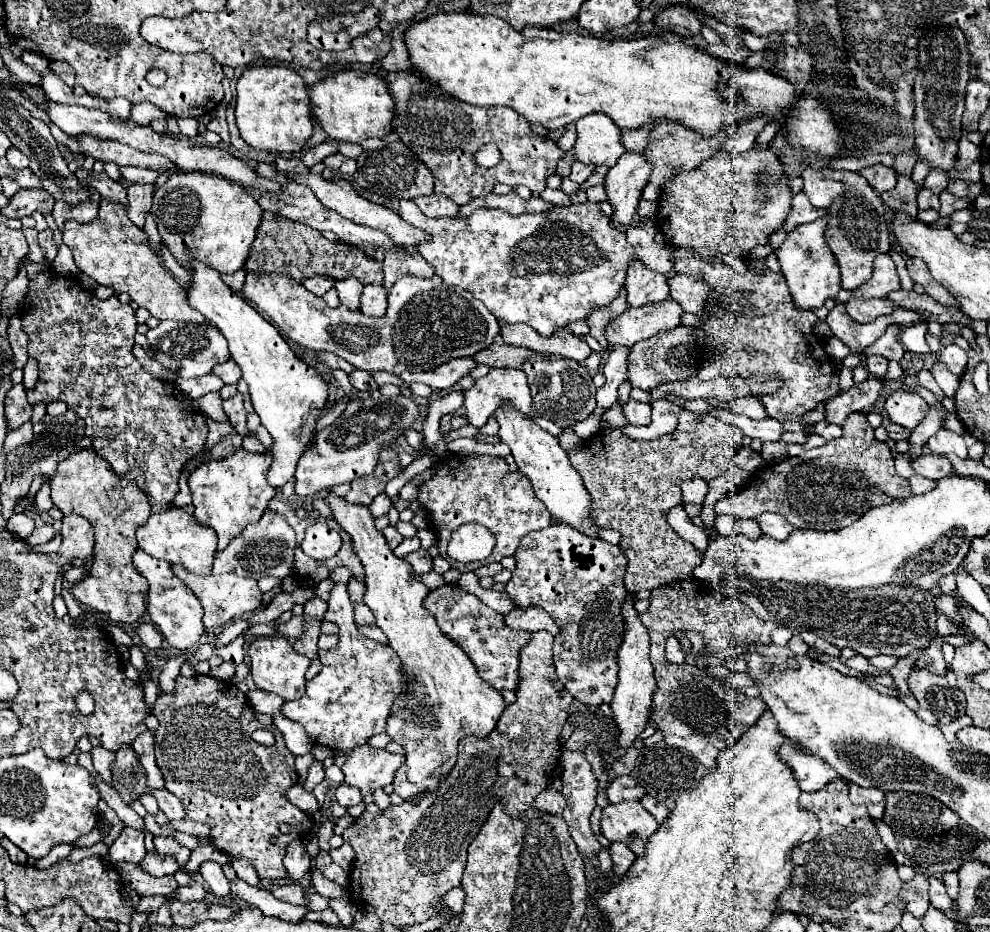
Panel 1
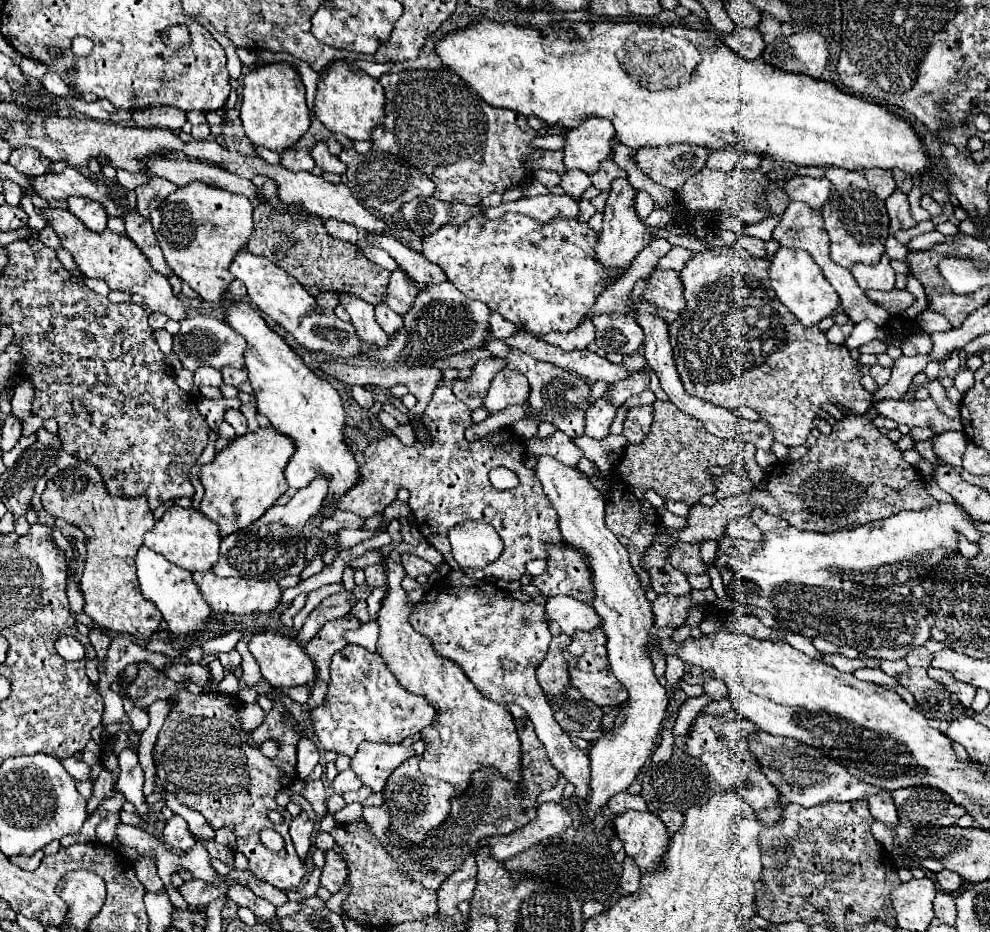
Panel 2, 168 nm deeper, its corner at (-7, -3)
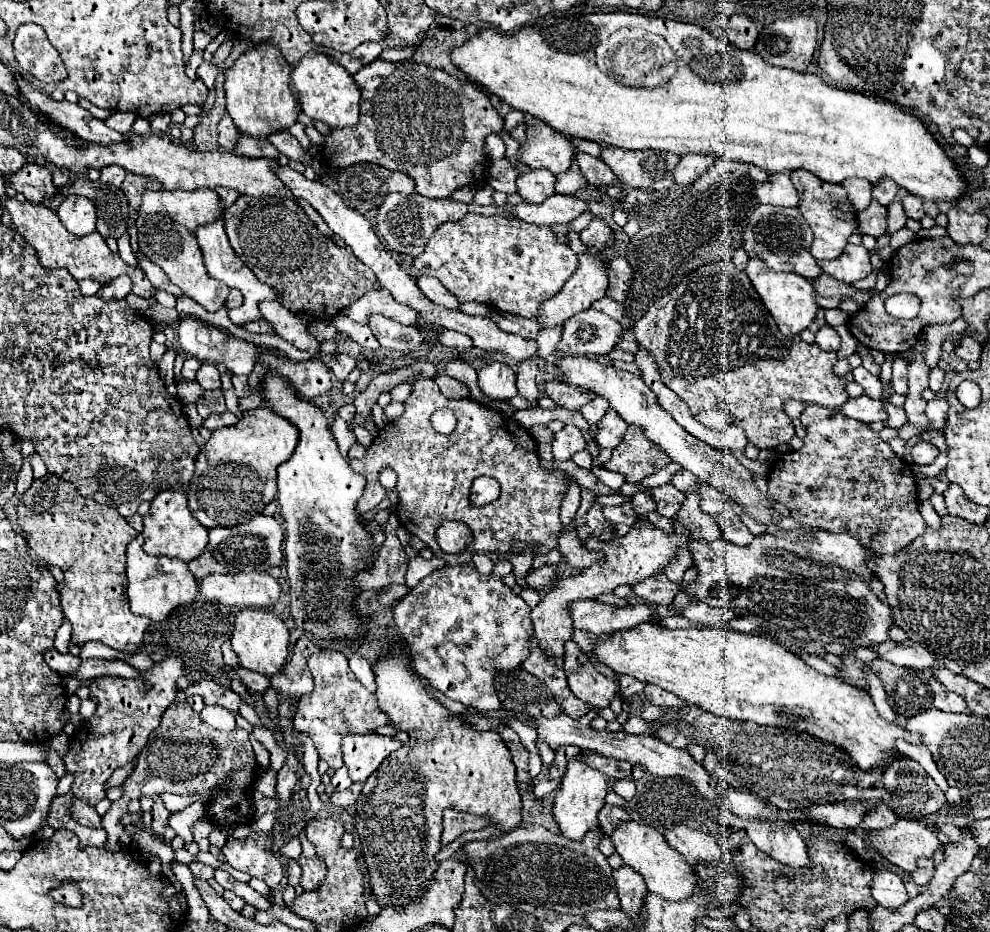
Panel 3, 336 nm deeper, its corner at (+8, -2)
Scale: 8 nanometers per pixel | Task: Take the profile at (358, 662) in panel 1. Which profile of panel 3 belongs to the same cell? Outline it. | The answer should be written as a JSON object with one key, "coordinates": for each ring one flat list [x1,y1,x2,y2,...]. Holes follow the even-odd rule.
{"coordinates":[[322,649,310,655,308,669,314,677,314,691,300,699,298,711,292,719,298,731,312,737,320,759,324,759,332,769,342,767,342,739,350,733,374,733,380,725,390,725,388,715,378,707,376,695,370,693,350,671,348,659,336,649]]}

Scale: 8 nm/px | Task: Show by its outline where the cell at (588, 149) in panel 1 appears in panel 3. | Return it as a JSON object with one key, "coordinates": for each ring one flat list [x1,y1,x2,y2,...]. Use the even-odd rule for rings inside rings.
{"coordinates":[[538,123,528,127,526,131,528,143,520,147,520,161,524,161,530,169,548,169,554,175,566,173,572,167,572,159,576,147,572,139,554,131,546,123]]}

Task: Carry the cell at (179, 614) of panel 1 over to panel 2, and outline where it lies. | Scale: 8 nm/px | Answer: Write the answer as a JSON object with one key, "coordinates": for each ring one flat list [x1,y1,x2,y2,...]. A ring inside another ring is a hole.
{"coordinates":[[147,546,139,548,139,552,135,556,135,564,137,564,137,578,139,578,141,594,145,596,145,600,149,600,157,606,157,610,161,612,161,616,167,622,169,632,173,636,183,636,183,634,193,632,209,618,209,612,211,612,209,604,201,596,199,586,193,582,191,572,187,572,181,566,171,564,167,558,149,550]]}

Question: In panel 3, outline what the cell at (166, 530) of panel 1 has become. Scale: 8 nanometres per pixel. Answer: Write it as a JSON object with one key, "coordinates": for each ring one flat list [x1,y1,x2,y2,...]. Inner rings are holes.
{"coordinates":[[162,491,154,497,148,515,144,517,144,551,154,557,172,557,180,561,196,559,206,543,208,543,208,529,202,527,188,511,188,499,180,491]]}

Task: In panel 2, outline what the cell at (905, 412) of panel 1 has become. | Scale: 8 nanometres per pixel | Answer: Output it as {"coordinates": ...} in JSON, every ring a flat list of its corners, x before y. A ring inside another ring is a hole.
{"coordinates":[[927,398,927,400,879,400,873,402,873,408,879,416,895,420,897,424,907,424,907,426,919,426,919,428,931,428,937,434,949,432,949,430,961,430,961,420,959,418,949,418,945,416,937,404]]}

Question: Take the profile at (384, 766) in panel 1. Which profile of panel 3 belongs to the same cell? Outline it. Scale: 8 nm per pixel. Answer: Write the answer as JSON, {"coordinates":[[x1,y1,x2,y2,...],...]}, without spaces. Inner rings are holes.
{"coordinates":[[378,733,348,735,342,741,344,765,348,767,352,781,364,783,366,777,370,777,380,763,400,747,402,743,396,737,384,737]]}

